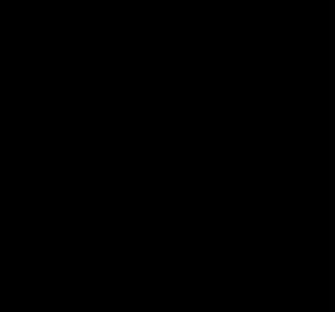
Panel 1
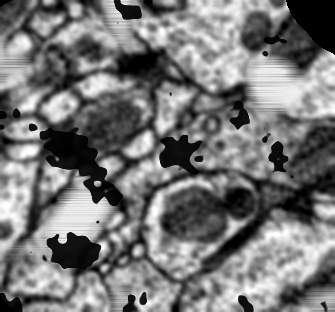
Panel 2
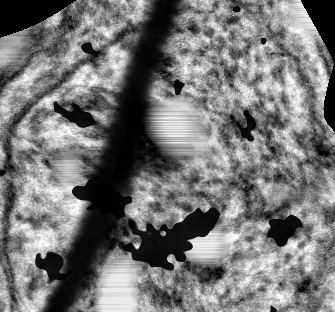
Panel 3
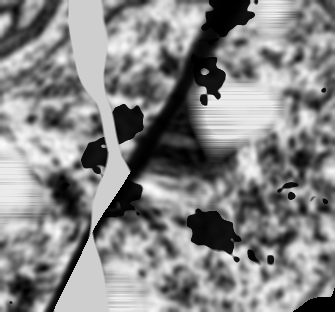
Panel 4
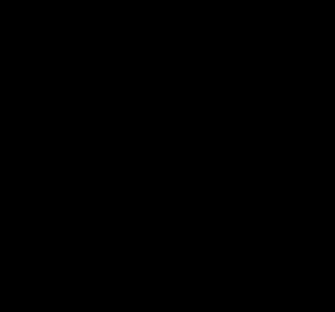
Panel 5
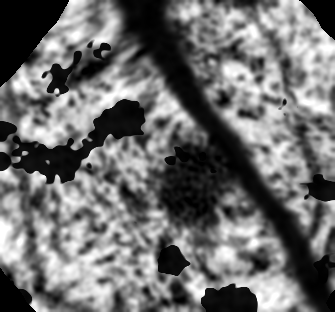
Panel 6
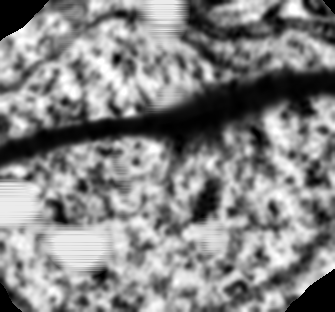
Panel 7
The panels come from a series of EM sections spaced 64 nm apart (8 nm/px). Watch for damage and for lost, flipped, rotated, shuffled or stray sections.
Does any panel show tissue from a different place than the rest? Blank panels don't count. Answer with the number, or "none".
2

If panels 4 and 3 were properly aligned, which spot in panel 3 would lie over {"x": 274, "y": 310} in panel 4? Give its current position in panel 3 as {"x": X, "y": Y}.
{"x": 287, "y": 274}

